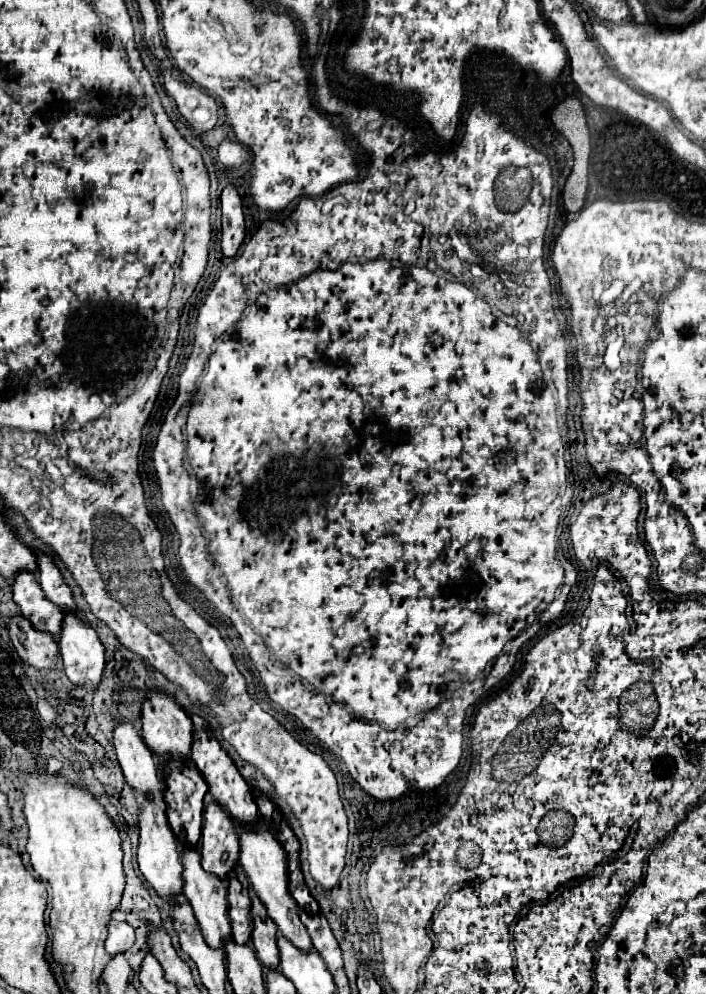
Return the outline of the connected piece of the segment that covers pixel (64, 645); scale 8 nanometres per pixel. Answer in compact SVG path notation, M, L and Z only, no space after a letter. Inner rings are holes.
M66 614L60 634L60 654L70 682L84 690L96 690L104 672L104 646L98 634L78 616Z

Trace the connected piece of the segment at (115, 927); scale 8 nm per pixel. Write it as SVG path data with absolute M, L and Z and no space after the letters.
M110 920L108 938L106 938L106 952L110 956L116 956L120 952L126 952L132 946L134 946L134 928L128 922Z

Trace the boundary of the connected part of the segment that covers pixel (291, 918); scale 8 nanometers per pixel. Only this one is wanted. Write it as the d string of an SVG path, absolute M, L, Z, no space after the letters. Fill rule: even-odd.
M258 824L258 830L240 830L240 864L262 904L268 910L268 916L276 922L280 934L290 940L302 952L312 950L312 940L300 922L300 910L294 898L290 898L288 882L286 882L286 854L282 854L282 844L274 838L274 834Z

